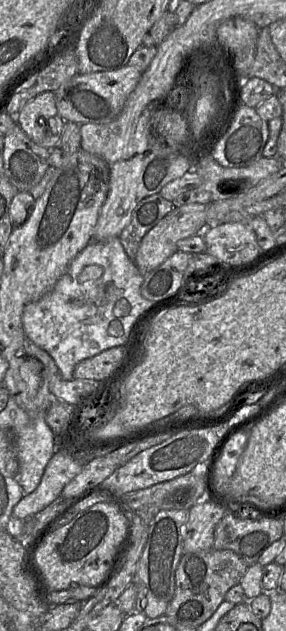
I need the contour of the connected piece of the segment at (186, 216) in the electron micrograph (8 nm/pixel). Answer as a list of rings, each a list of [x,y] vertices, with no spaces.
[[[201,203],[175,207],[143,237],[134,263],[142,275],[146,275],[177,250],[180,240],[206,229],[206,208]]]

